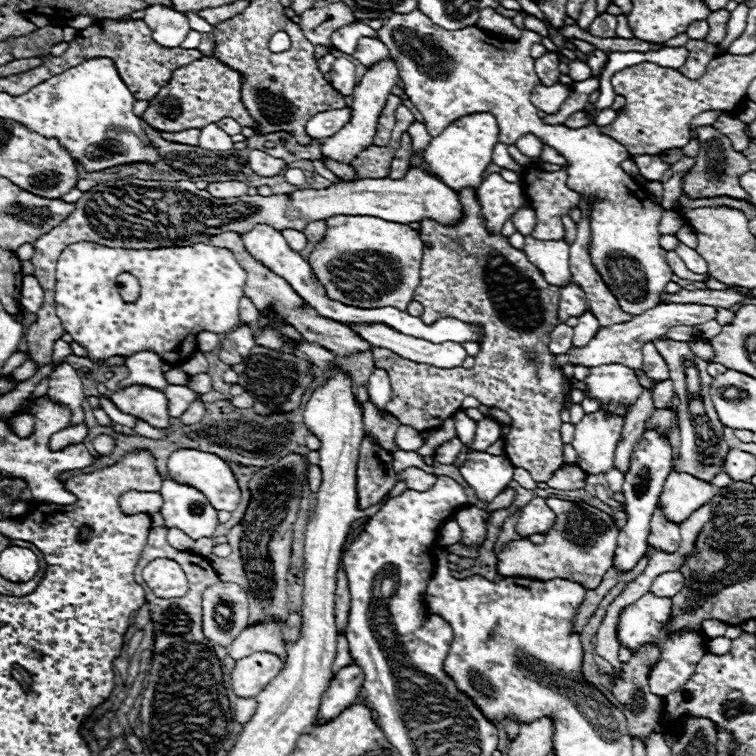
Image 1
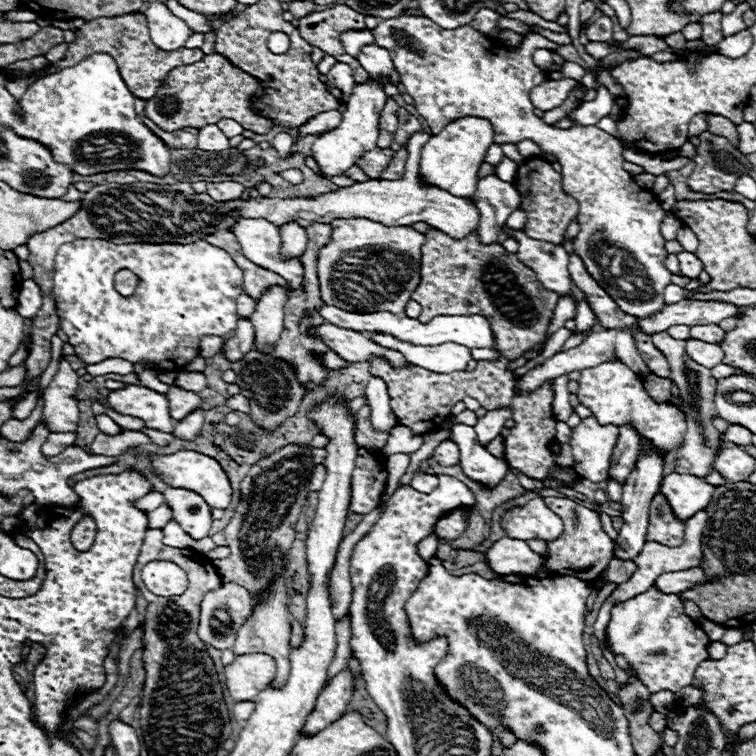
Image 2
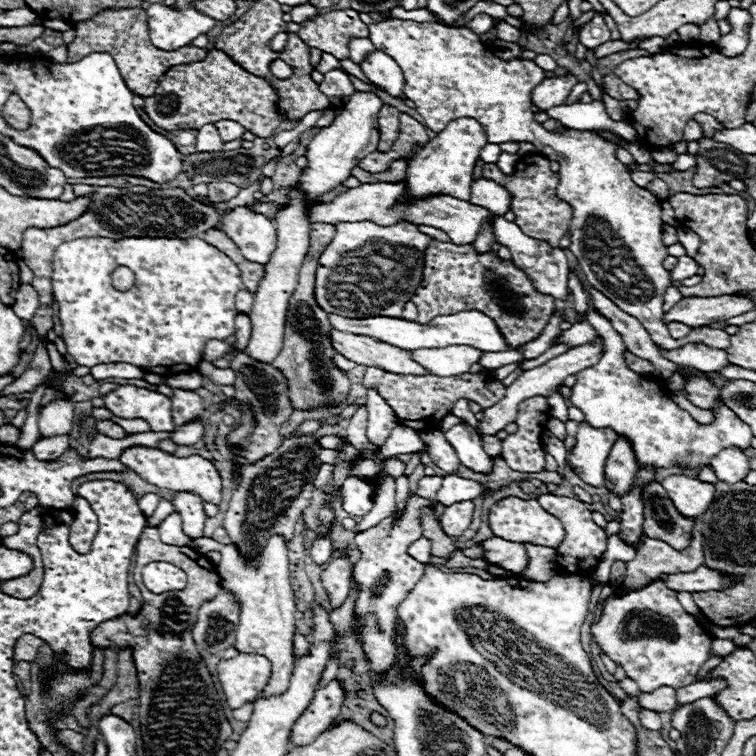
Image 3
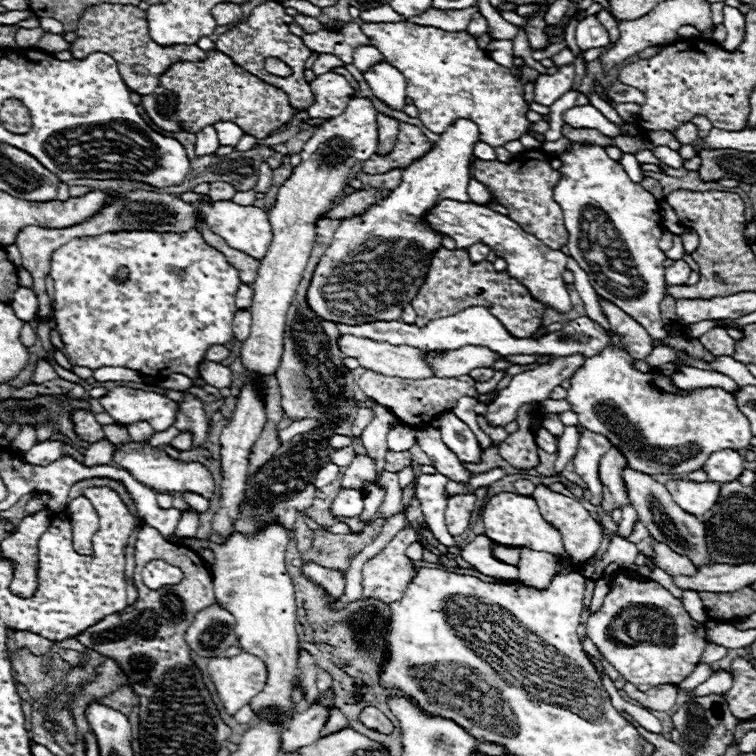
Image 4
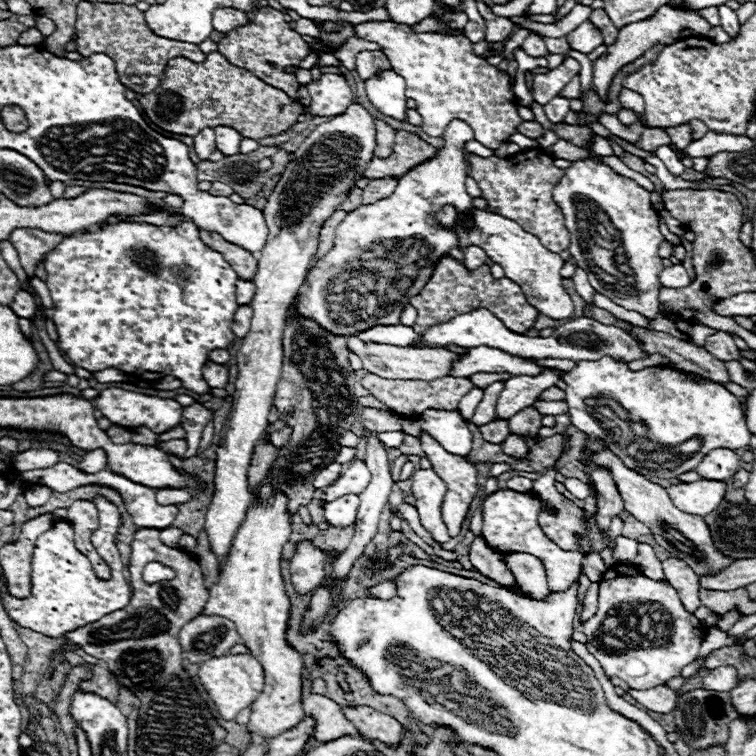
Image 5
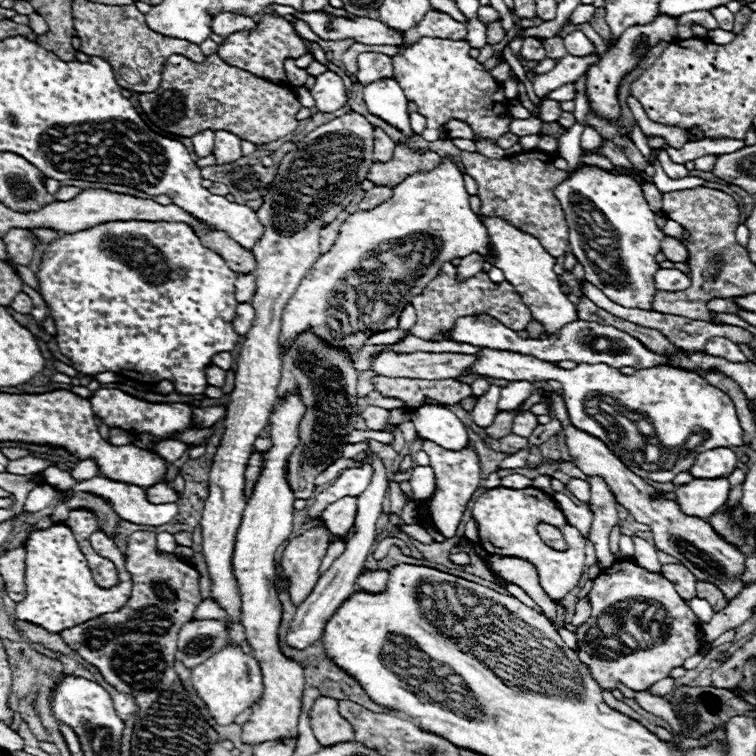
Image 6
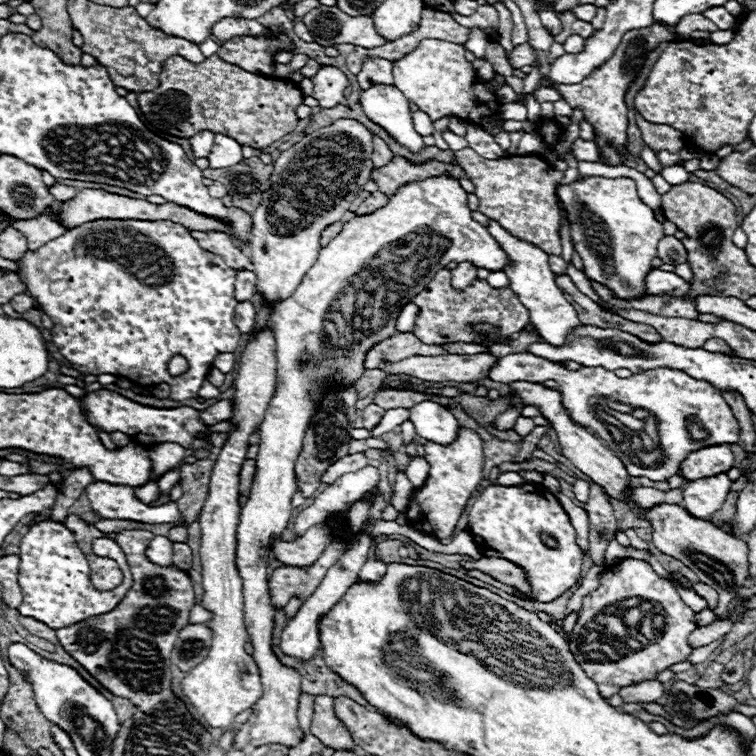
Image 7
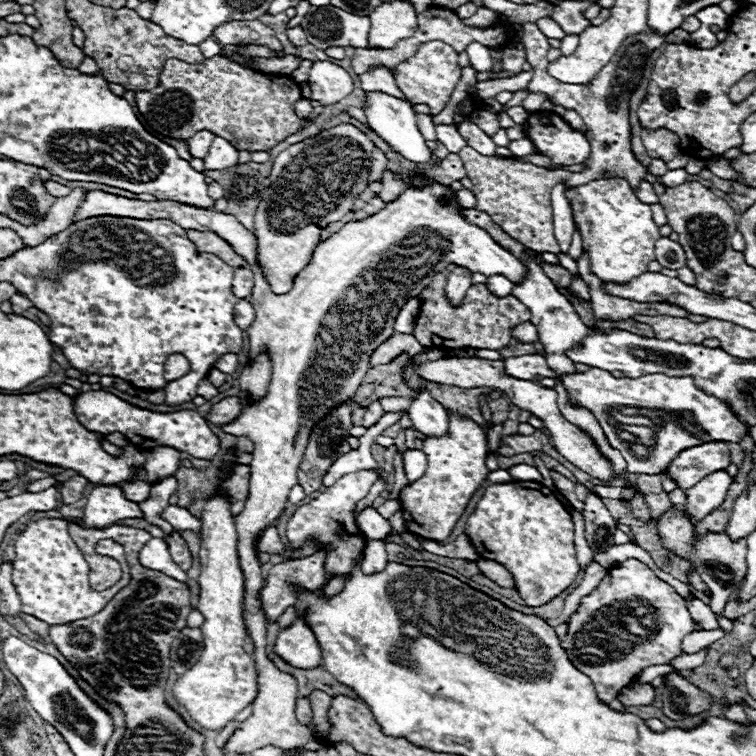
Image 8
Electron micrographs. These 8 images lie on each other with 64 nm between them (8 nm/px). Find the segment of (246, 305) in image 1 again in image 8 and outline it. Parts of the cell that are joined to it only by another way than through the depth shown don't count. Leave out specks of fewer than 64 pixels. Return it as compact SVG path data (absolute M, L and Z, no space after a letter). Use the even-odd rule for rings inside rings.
M236 268L234 270L234 296L236 298L248 298L252 294L254 286L254 274L248 268Z

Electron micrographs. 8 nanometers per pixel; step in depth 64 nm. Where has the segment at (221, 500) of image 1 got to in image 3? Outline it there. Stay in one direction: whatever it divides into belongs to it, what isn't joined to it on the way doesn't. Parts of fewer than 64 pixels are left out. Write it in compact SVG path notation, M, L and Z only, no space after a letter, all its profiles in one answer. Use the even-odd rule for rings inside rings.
M132 446L126 448L120 454L120 462L126 464L130 470L134 470L140 478L144 478L148 484L154 484L158 488L168 488L174 492L180 490L188 490L196 496L200 496L202 500L210 502L210 504L220 504L220 492L222 492L222 482L220 476L216 472L216 468L212 466L212 462L200 458L200 456L188 456L188 458L176 458L168 452L162 452L158 448L148 448L148 446Z

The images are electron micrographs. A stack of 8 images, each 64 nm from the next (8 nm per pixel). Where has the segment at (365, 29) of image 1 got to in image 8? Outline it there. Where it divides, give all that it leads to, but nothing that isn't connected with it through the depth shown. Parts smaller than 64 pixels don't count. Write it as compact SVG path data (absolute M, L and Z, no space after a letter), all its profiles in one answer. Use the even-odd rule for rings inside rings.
M382 66L372 68L370 72L362 74L362 76L360 76L360 86L362 86L364 92L384 92L384 94L392 94L392 96L396 96L396 98L404 98L406 102L410 102L410 100L404 96L404 92L396 86L392 74L390 74L386 68L382 68Z

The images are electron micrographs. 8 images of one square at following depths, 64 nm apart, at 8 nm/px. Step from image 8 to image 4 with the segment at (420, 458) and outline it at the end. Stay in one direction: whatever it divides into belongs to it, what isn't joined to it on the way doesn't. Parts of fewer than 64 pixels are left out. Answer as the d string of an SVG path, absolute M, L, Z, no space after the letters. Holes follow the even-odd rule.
M418 474L418 502L422 508L424 520L432 530L432 534L438 538L438 542L444 546L456 546L444 522L446 482L448 478L442 474Z

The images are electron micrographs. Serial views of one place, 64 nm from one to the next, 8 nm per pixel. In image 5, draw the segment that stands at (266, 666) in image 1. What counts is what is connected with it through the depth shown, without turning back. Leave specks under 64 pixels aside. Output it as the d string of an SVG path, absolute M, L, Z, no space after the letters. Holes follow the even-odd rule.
M224 654L200 664L196 674L198 684L208 692L214 708L224 720L234 720L242 708L248 708L264 688L264 670L252 654Z

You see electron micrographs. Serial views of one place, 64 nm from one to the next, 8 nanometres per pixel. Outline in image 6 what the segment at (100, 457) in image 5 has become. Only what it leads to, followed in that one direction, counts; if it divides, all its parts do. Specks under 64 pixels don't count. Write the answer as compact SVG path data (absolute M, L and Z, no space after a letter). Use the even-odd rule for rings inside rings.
M82 460L82 462L78 462L78 464L74 466L72 478L74 478L74 480L86 480L86 478L96 476L96 472L98 472L98 466L96 466L94 460Z

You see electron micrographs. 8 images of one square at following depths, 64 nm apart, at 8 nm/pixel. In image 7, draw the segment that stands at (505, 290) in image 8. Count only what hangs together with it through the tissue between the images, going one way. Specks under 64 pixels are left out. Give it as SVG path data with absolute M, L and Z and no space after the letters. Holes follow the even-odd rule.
M490 272L488 278L486 278L486 282L488 282L492 288L504 288L504 286L510 284L510 280L508 280L508 276L506 276L504 272Z

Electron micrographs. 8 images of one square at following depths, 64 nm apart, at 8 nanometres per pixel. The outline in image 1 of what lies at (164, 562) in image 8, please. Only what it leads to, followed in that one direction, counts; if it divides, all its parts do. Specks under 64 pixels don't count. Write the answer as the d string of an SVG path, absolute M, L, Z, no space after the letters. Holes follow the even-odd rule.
M170 478L164 480L160 494L164 498L162 516L168 528L180 528L192 540L210 538L216 530L216 510L206 496L192 486L176 484Z

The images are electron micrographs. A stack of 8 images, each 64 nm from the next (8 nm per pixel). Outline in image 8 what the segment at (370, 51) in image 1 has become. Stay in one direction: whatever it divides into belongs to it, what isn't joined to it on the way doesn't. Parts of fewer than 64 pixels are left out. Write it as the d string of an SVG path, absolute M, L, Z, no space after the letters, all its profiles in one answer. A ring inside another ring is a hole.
M370 92L368 102L366 102L366 118L368 118L370 128L374 132L378 132L378 136L384 138L384 142L388 146L392 146L392 150L396 150L406 160L416 162L416 164L426 164L426 162L432 160L430 148L426 146L426 140L422 138L422 132L418 130L414 110L408 102L398 100L394 96L388 96L388 94L382 94L382 92Z

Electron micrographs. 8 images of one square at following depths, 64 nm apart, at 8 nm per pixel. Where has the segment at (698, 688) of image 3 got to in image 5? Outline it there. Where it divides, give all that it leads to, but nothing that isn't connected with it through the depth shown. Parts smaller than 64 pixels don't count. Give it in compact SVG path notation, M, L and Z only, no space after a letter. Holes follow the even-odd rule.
M718 666L704 678L706 690L718 690L718 692L730 692L738 684L738 674L734 666Z

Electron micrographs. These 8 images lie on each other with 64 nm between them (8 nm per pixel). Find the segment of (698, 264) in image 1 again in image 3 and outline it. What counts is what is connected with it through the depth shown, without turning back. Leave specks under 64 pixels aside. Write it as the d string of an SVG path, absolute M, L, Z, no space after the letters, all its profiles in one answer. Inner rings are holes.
M680 256L678 262L676 262L676 266L670 270L670 278L676 280L676 282L682 282L684 278L694 276L694 274L696 274L696 268L698 268L698 264L694 262L694 258L690 258L690 256Z

